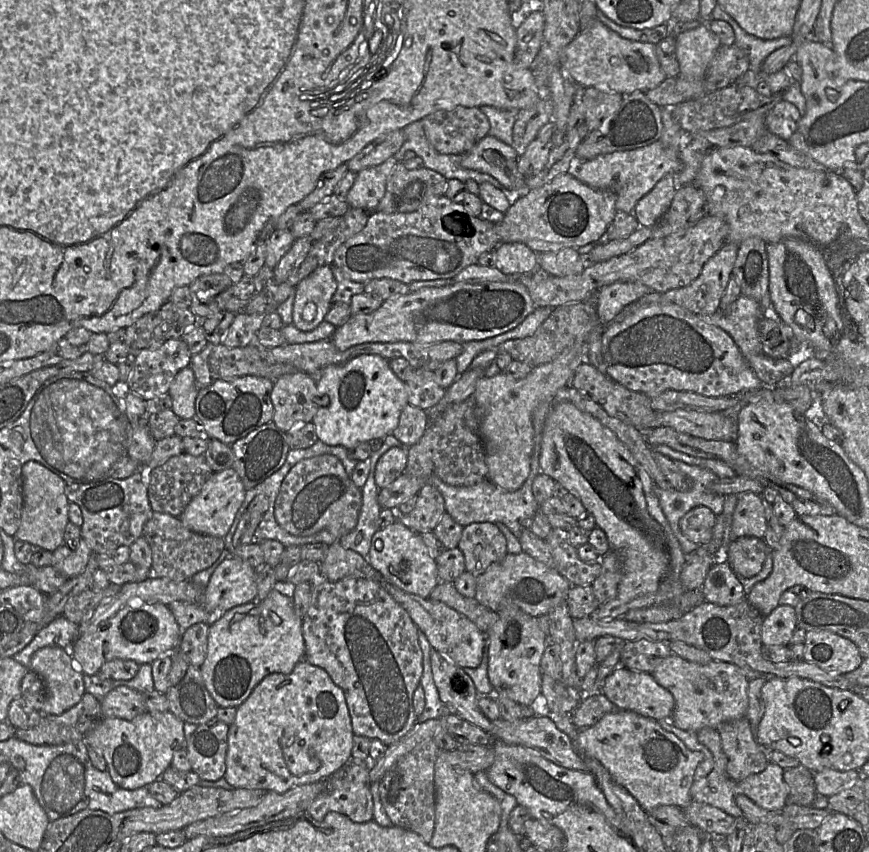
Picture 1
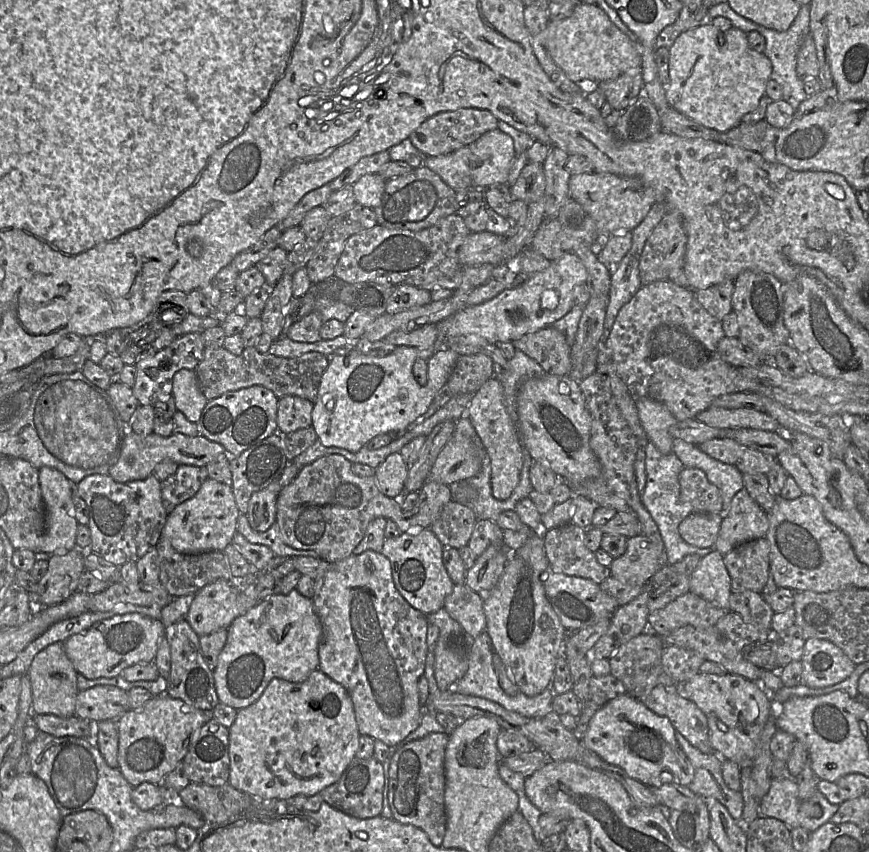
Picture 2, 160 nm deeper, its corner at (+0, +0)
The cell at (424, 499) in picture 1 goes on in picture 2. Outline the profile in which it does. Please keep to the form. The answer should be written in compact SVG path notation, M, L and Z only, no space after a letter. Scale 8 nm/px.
M332 454L303 466L296 478L281 489L276 504L276 523L286 545L298 550L314 550L323 560L334 563L353 554L372 520L378 517L392 520L402 533L430 528L451 500L452 491L448 485L426 481L418 492L415 508L404 512L398 499L380 492L374 475L357 476L350 461Z

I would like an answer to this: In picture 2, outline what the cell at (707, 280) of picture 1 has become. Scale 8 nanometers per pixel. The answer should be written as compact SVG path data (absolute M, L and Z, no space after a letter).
M725 280L706 289L695 291L695 296L704 309L720 321L731 311L733 281Z

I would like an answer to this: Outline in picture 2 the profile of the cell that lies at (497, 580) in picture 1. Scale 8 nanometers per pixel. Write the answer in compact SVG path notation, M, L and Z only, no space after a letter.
M551 566L542 574L545 594L562 625L569 631L578 631L602 620L611 619L620 606L616 599L605 593L590 579L569 576Z

